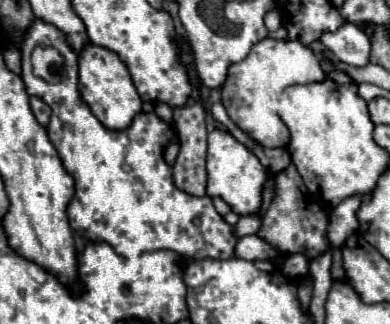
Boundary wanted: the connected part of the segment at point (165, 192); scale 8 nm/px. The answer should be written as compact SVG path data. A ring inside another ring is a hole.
M35 20L21 42L23 80L27 92L43 98L53 114L47 126L49 140L57 148L65 170L75 178L75 194L67 206L69 224L91 242L107 242L123 258L135 258L151 250L175 250L185 260L227 260L235 250L233 226L213 208L209 196L195 198L175 188L171 166L163 160L163 148L173 136L169 124L155 112L141 112L131 126L119 132L107 130L83 104L77 90L77 56L67 46L65 34L55 26ZM35 46L51 46L63 56L65 78L49 84L33 74L31 52Z

